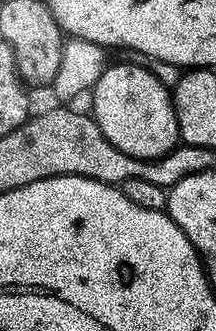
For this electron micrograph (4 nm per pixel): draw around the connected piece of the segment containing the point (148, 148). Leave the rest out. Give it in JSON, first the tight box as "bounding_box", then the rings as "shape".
{"bounding_box":[89,62,180,159],"shape":[[[112,62],[103,70],[99,80],[91,88],[89,98],[91,98],[90,114],[101,129],[101,133],[109,141],[113,141],[117,149],[129,153],[134,159],[159,159],[180,142],[175,107],[171,104],[171,91],[165,85],[161,85],[161,81],[157,81],[157,77],[153,77],[153,73],[149,73],[146,66]]]}

